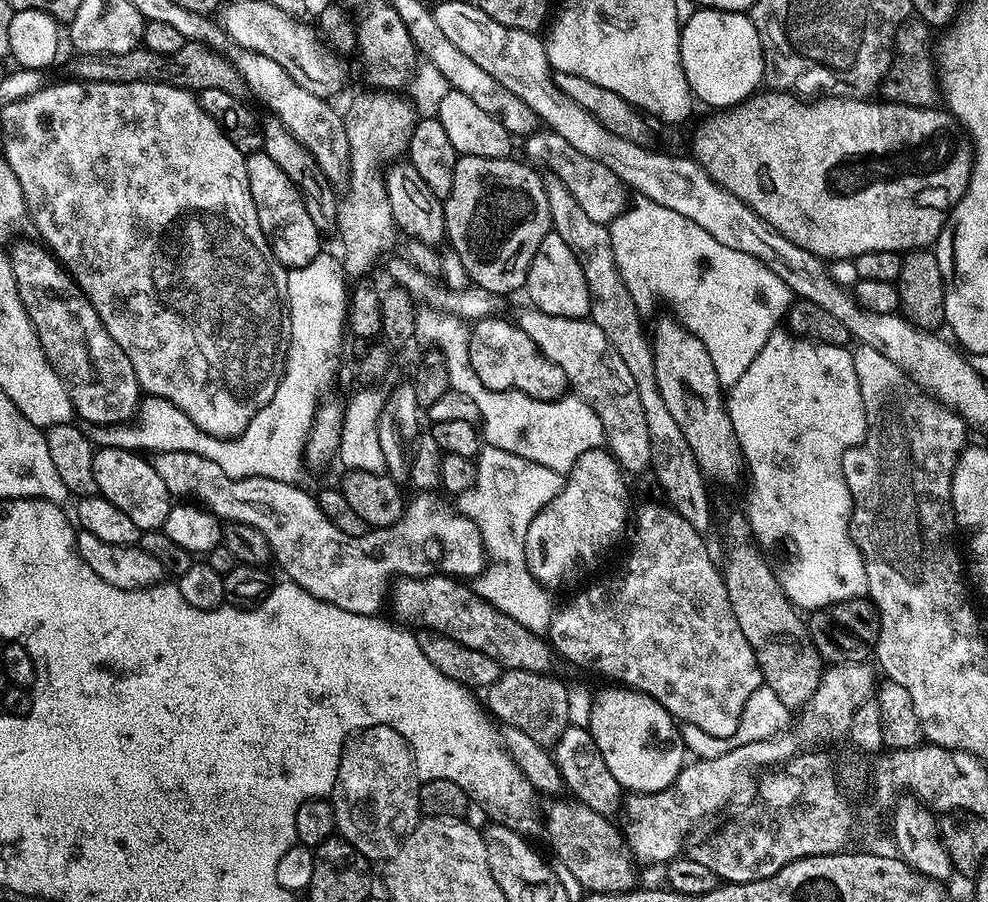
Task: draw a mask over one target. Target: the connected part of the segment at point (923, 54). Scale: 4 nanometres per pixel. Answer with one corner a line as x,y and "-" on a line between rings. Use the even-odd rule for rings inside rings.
915,14
909,16
907,20
903,20
898,26
892,64
888,68
888,73
884,75
884,83
878,89
879,95
884,95
881,97
887,103
905,104
915,108
930,108
941,99
942,87
941,81
938,79
938,60
934,55
934,44
932,48
932,35
934,32
930,25

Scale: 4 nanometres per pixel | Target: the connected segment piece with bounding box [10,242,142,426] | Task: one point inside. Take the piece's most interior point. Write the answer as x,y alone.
105,390

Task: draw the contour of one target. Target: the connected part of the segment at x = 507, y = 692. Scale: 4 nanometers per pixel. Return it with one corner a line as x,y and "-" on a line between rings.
517,668
501,671
499,678
486,690
489,708
487,711
493,717
496,715
502,725
522,730
538,746
547,750
555,749
564,731
570,727
568,723
570,702
566,684
555,680
554,677
552,674

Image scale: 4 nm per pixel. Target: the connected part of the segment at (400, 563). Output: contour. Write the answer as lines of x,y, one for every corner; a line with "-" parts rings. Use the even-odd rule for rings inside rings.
157,452
154,456
154,463
158,470
158,475
162,477
162,482
166,482
166,490
174,498
187,498
189,501
195,502
197,505
208,509
213,515
221,521
232,521
246,523
248,526
254,526
266,536
266,542
269,543
271,559
280,563
280,568
285,572
287,579
293,584
302,586
310,594
314,594
319,600
330,602
331,605
338,606
339,609
347,610
352,614
362,614
363,616
377,615
381,610
384,602
387,603
392,585
396,579
404,579
406,577
426,577
440,573
441,575
451,575
456,578
475,578
485,571
485,562
488,562
487,549
484,546
484,540
481,538
481,532
477,524
459,511
446,500
445,495
439,491
415,493
416,495
405,505
402,517
394,525
384,528
369,529
362,535
343,534
328,518
326,514
317,506
315,497
309,492
303,492
303,487
287,484
286,482
278,482
274,478
262,478
255,476
254,478
230,478
230,474
226,474
226,470
222,470
222,466
218,466
215,462
210,462
210,458
202,458
202,454
190,454
189,452

